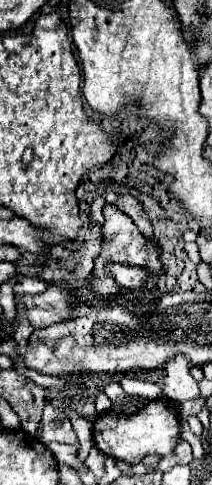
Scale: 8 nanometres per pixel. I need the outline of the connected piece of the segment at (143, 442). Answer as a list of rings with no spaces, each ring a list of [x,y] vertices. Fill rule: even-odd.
[[[152,400],[134,416],[122,418],[122,420],[118,420],[112,412],[104,412],[94,424],[92,438],[94,438],[94,444],[100,448],[100,452],[128,464],[138,464],[146,454],[168,456],[180,438],[178,412],[168,402],[162,402],[162,400]]]

